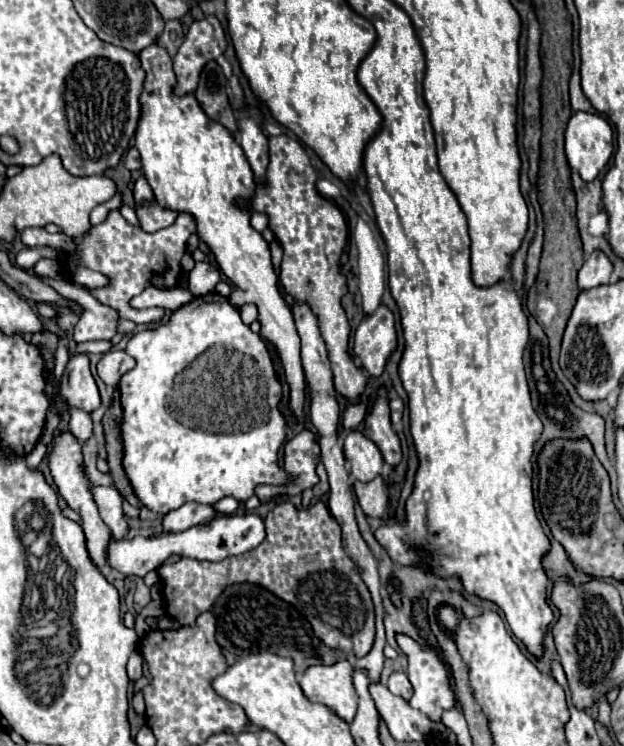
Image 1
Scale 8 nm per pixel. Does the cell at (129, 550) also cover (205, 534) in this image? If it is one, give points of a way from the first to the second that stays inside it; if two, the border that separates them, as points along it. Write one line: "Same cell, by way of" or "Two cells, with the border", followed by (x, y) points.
Same cell, by way of (167, 546)

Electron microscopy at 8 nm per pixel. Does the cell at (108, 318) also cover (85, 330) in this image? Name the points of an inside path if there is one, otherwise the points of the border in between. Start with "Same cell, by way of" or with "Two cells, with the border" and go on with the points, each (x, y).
Same cell, by way of (84, 327)

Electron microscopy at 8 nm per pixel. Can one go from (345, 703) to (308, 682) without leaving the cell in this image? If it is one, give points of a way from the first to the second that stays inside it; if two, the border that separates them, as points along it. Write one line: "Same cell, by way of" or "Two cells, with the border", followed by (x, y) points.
Same cell, by way of (327, 693)

